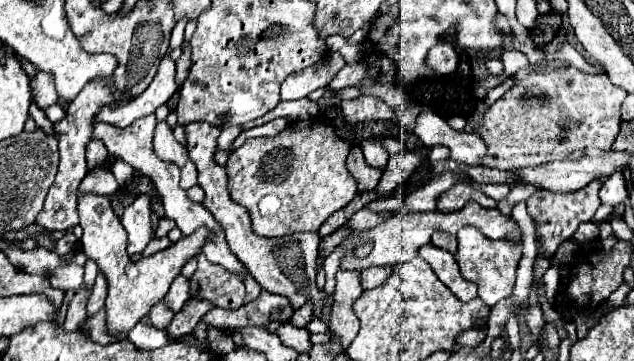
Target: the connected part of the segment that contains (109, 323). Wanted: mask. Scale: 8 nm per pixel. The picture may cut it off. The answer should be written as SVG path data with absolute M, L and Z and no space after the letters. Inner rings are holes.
M98 194L80 196L78 214L80 214L80 226L84 230L80 240L82 252L98 264L100 272L108 280L108 296L104 308L106 308L106 330L110 336L128 334L150 312L150 308L166 296L170 282L180 274L186 260L190 256L200 254L202 244L210 236L206 228L200 228L192 236L182 236L170 248L156 252L150 258L140 258L138 262L132 262L126 254L126 230L120 224L120 218L114 214L108 196L98 196ZM130 266L136 268L136 276L128 276Z

